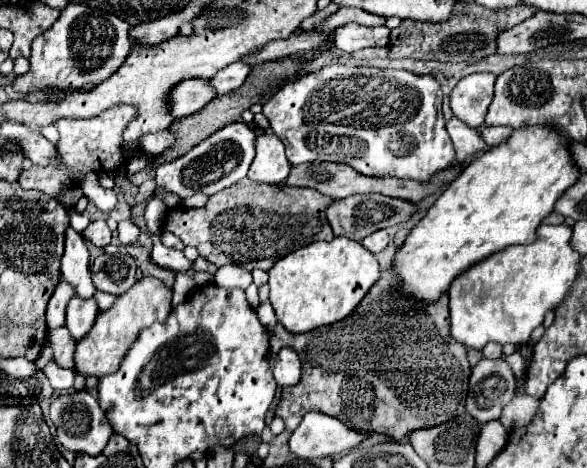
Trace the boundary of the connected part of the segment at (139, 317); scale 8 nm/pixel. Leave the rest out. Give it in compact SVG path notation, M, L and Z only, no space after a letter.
M154 277L140 279L132 289L118 297L118 301L108 309L102 311L92 327L92 331L78 341L76 355L74 355L74 369L84 377L104 377L114 373L132 343L136 341L138 333L144 327L150 327L154 321L164 321L172 311L172 291Z

